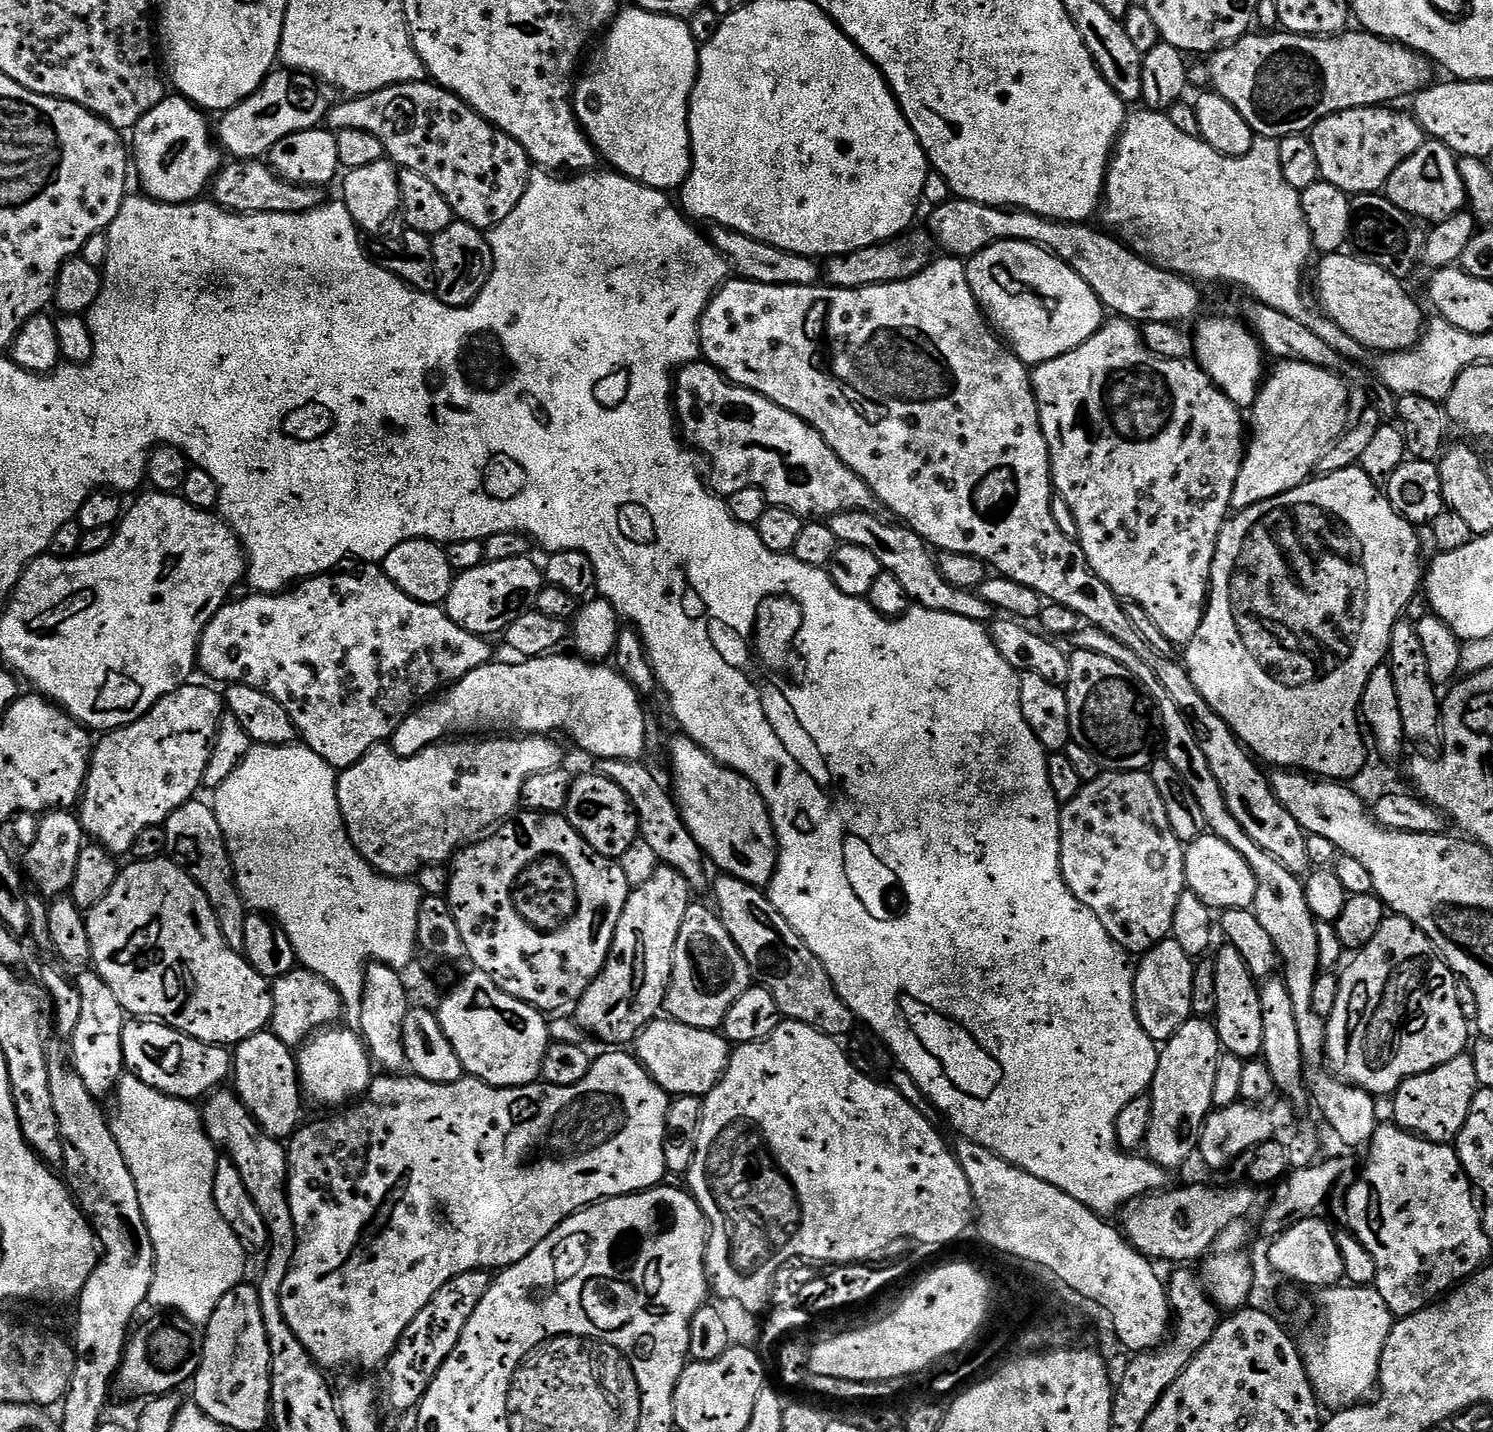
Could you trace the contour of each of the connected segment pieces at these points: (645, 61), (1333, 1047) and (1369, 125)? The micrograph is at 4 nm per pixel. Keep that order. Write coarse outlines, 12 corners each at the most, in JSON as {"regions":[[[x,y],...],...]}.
{"regions":[[[621,7],[574,88],[620,175],[692,173],[700,48],[687,19]],[[1392,914],[1339,977],[1326,1064],[1388,1098],[1465,1055],[1458,977]],[[1355,108],[1310,129],[1320,179],[1379,193],[1426,143],[1415,119]]]}

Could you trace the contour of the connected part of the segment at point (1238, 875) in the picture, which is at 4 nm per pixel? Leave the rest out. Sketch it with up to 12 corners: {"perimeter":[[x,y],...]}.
{"perimeter":[[1187,841],[1184,883],[1213,910],[1251,909],[1258,881],[1234,846]]}

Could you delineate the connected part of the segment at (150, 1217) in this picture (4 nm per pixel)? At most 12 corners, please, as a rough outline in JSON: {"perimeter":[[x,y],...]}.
{"perimeter":[[120,1077],[112,1133],[156,1255],[204,1326],[245,1279],[195,1103]]}

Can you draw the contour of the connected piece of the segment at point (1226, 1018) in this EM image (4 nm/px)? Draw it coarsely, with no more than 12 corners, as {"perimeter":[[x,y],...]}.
{"perimeter":[[1215,953],[1220,1047],[1247,1062],[1262,1053],[1258,980],[1242,954]]}

